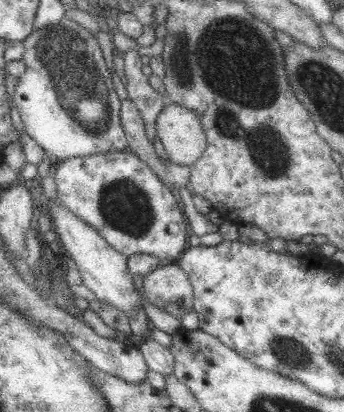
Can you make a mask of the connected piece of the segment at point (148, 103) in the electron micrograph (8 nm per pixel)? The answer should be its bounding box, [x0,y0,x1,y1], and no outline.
[120,50,167,142]

